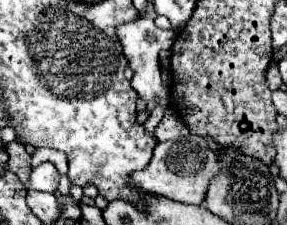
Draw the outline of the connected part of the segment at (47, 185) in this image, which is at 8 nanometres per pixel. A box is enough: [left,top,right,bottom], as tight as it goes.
[31,162,59,192]

